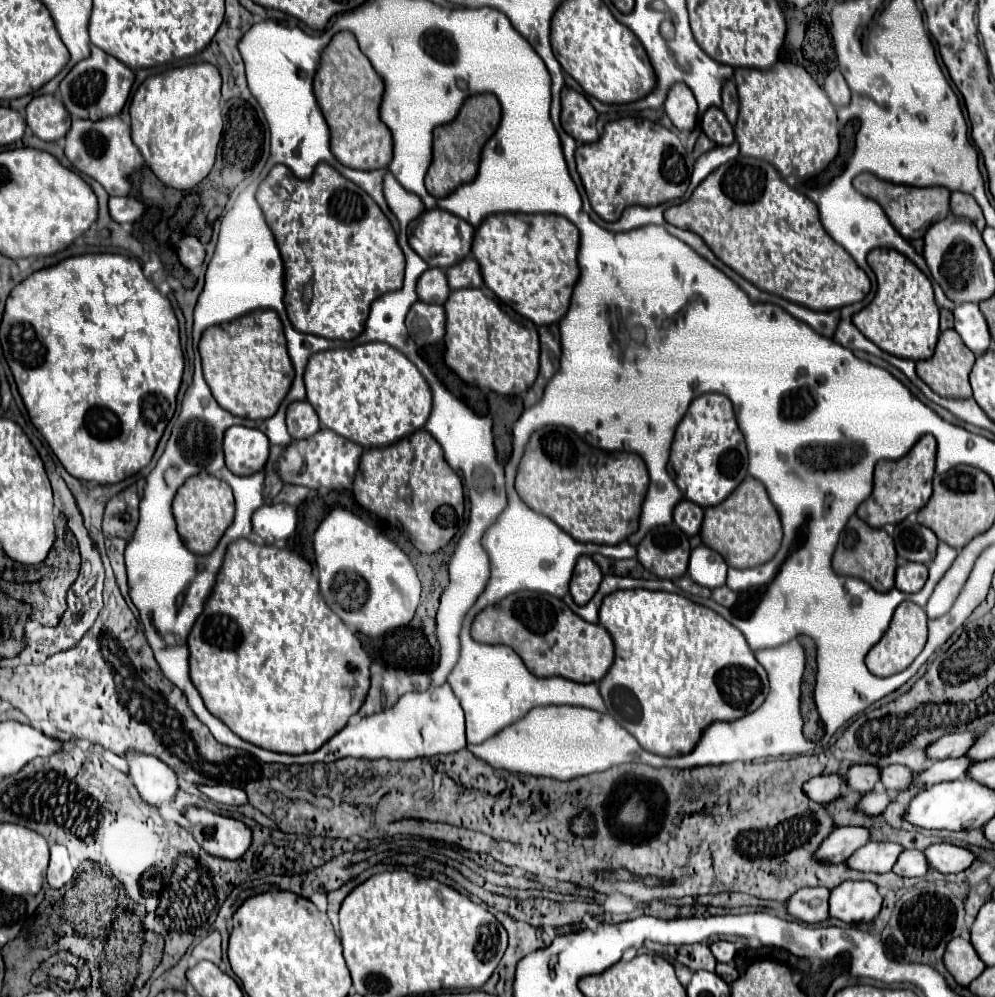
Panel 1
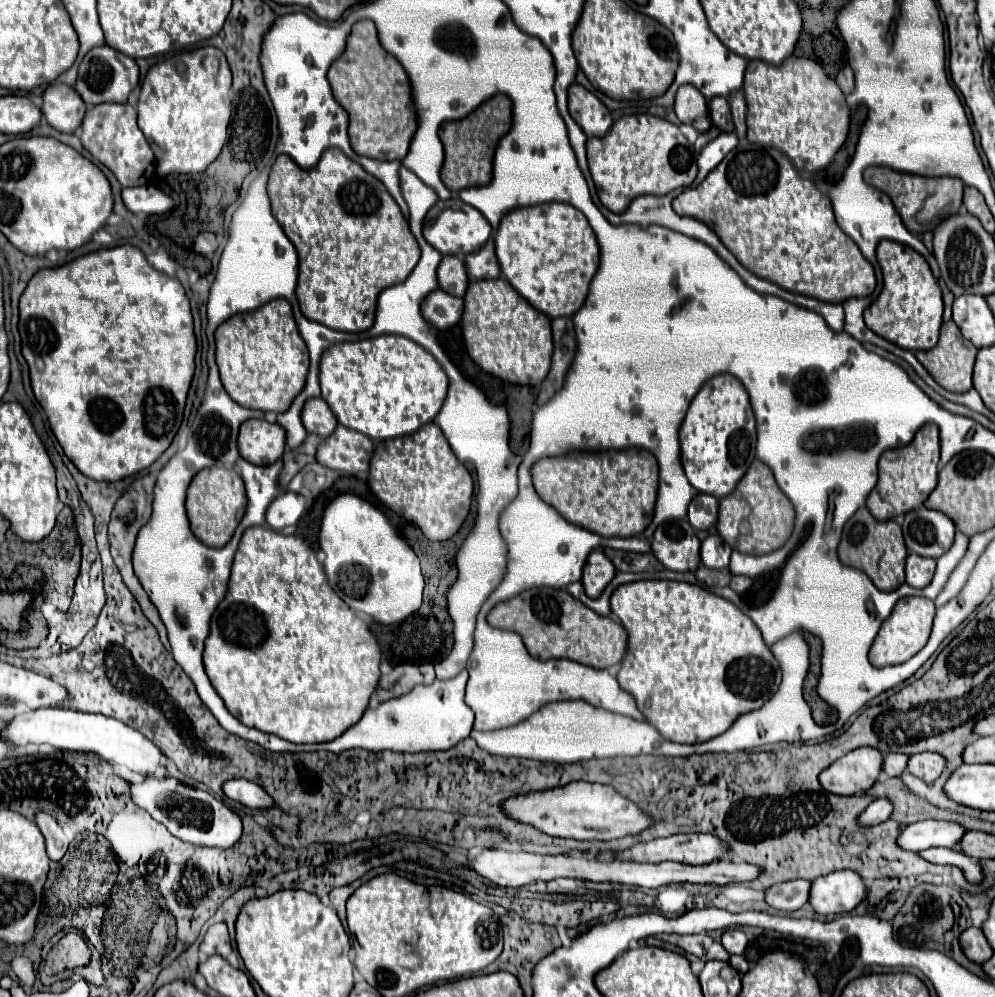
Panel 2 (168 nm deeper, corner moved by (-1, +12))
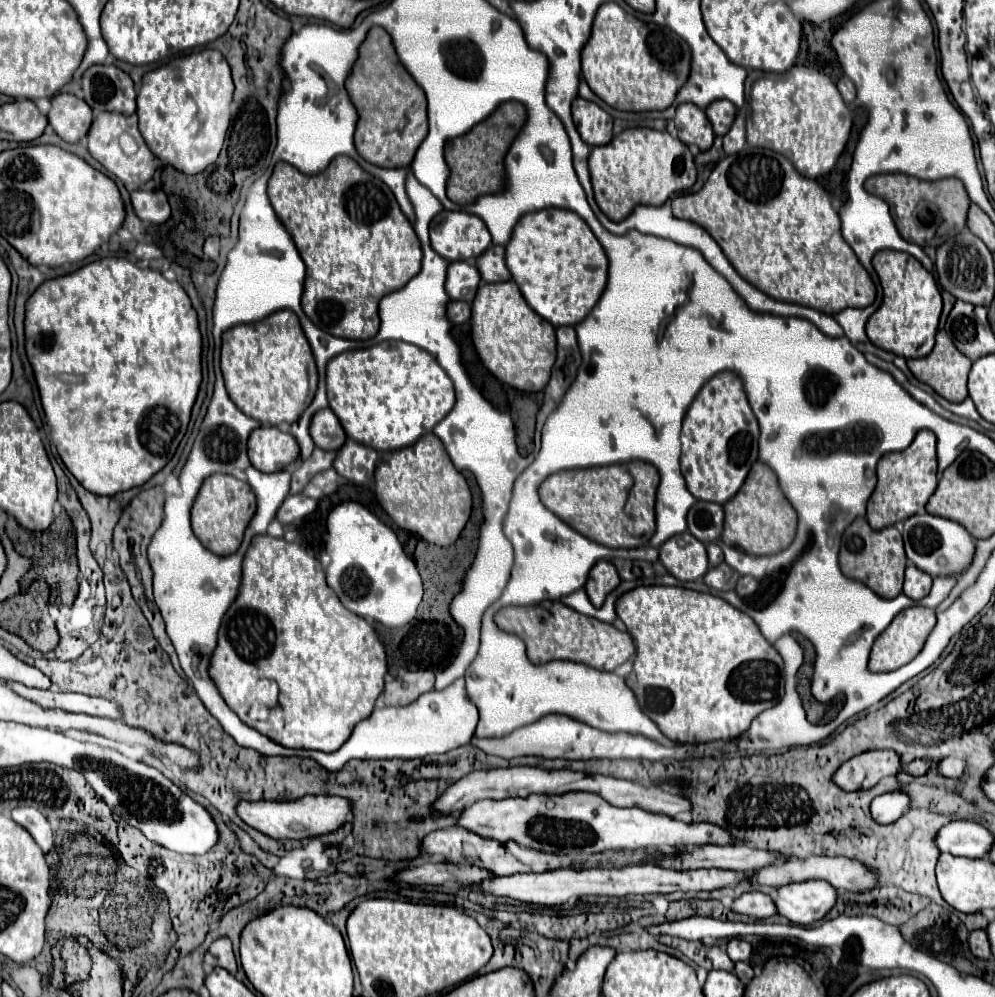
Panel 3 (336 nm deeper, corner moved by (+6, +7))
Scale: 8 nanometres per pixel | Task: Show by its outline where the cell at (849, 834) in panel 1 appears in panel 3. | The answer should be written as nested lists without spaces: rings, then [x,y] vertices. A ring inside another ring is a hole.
[[[902,789],[882,793],[872,801],[870,809],[876,823],[894,823],[910,809],[910,795]]]

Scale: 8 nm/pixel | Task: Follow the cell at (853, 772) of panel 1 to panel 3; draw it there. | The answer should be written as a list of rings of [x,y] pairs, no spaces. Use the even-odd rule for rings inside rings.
[[[914,759],[910,765],[906,765],[904,767],[906,769],[906,773],[910,773],[910,775],[924,775],[924,773],[928,773],[928,769],[930,769],[930,761],[928,759]]]

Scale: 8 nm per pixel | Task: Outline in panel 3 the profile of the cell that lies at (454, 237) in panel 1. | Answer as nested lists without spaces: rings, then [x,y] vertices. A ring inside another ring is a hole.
[[[442,211],[430,225],[432,249],[448,261],[472,261],[490,245],[492,237],[484,221],[466,211]]]

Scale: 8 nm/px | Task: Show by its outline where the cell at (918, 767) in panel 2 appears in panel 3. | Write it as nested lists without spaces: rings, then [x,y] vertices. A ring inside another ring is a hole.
[[[948,757],[940,763],[940,773],[946,777],[962,777],[966,773],[966,759]]]

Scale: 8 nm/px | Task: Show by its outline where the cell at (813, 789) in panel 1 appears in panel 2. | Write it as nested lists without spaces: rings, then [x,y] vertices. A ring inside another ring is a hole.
[[[857,748],[835,760],[819,774],[821,786],[831,794],[851,796],[871,788],[881,772],[883,754],[875,748]]]

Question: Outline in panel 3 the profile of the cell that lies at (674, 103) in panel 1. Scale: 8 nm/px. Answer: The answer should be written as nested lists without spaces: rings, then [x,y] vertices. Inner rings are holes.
[[[680,105],[676,109],[674,117],[678,139],[686,145],[696,145],[700,151],[708,151],[714,143],[714,131],[712,125],[702,109],[696,109],[696,105]]]

